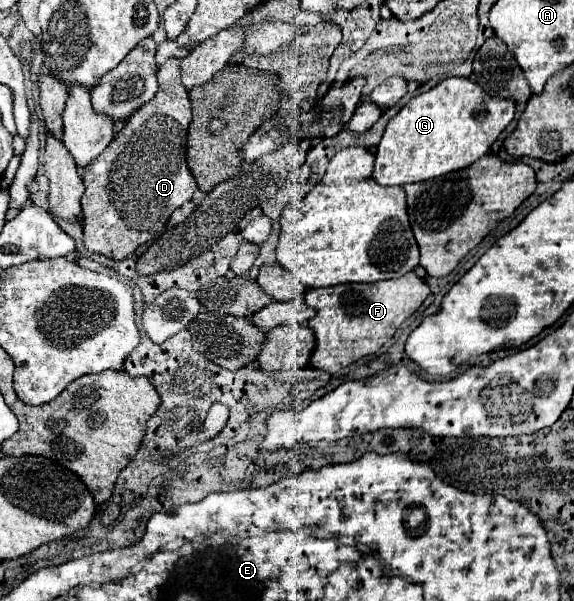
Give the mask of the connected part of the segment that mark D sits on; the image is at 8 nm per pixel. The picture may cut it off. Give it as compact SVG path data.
M179 58L167 60L157 78L161 82L155 98L139 108L123 126L123 130L113 138L107 150L95 158L83 176L85 194L81 198L83 206L83 232L85 232L85 246L91 254L103 254L111 260L123 260L131 256L137 246L147 244L155 234L159 234L169 216L175 208L183 206L191 200L193 192L197 190L197 182L187 166L187 128L191 124L191 100L189 92L179 78Z

